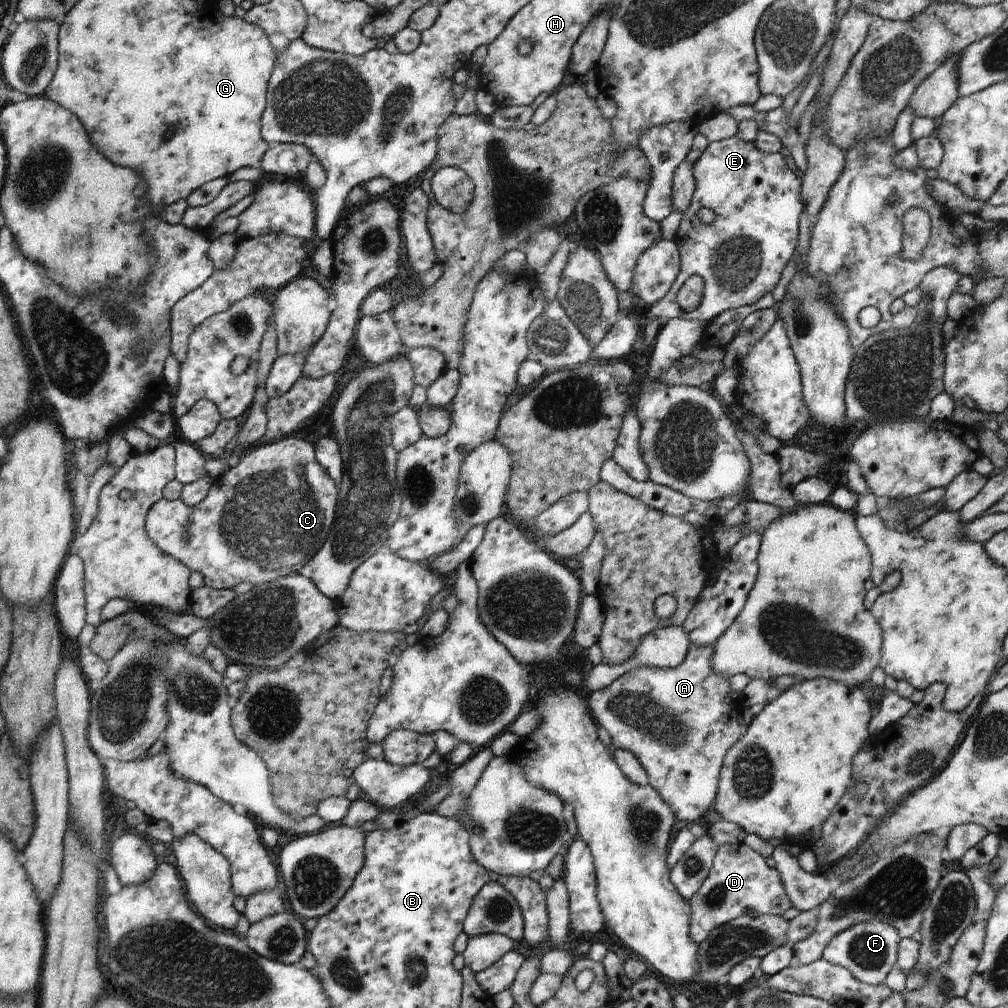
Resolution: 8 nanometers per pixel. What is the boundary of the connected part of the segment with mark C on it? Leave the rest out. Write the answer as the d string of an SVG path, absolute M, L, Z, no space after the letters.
M298 433L282 438L276 442L265 443L259 446L254 446L250 452L234 462L229 470L221 477L213 480L211 487L208 489L208 494L200 504L196 506L188 506L182 502L182 499L167 501L160 499L148 511L145 520L145 529L148 538L166 554L173 556L179 560L190 572L197 572L203 576L204 585L213 589L232 589L238 586L240 582L250 582L250 584L264 584L276 580L280 577L295 575L302 566L309 564L310 559L318 552L318 549L325 543L330 529L332 528L333 518L336 516L336 507L338 504L338 491L335 482L326 474L326 471L318 464L315 457L315 445L302 438L298 438Z

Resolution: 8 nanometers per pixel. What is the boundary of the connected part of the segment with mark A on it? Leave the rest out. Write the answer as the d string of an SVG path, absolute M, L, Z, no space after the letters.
M694 643L689 644L689 649L685 661L680 666L661 669L654 667L639 667L628 671L614 682L611 682L605 689L594 691L586 694L587 705L591 717L593 718L596 726L602 726L612 739L611 748L624 749L630 751L640 761L642 768L646 771L649 778L649 784L656 792L663 798L666 804L672 809L674 816L677 819L684 820L684 822L696 822L704 817L708 811L712 810L713 802L715 801L718 792L718 779L719 772L722 768L724 757L728 749L738 742L739 738L743 737L746 732L746 727L739 721L740 715L744 710L744 697L742 692L736 692L730 687L729 678L724 678L713 671L713 664L711 663L713 652L715 648L712 645L697 645Z

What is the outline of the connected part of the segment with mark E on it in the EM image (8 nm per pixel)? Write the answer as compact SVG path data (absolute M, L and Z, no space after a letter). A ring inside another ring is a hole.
M734 135L733 137L721 140L721 141L710 141L708 147L700 158L693 164L694 178L696 181L696 190L693 192L690 206L685 210L681 223L679 224L678 232L673 238L673 241L676 243L676 246L679 250L680 255L680 270L677 276L677 279L674 281L674 284L670 287L670 290L664 295L664 298L661 298L658 302L655 302L648 310L648 318L661 318L663 320L667 319L686 319L687 321L704 321L708 322L712 320L715 316L718 316L720 313L730 309L737 309L738 307L745 307L746 305L754 304L758 302L764 295L772 293L776 288L776 285L780 282L781 274L786 265L789 263L789 260L793 257L798 239L799 239L799 218L800 215L804 212L803 197L801 196L801 186L802 180L799 177L796 177L796 173L792 171L786 162L784 157L780 153L765 153L762 152L759 148L756 148L754 142L745 142L740 139L738 136ZM700 208L710 208L712 212L716 215L715 221L707 225L704 222L698 219L696 213ZM690 276L701 276L704 281L704 290L702 292L702 301L699 306L691 312L684 311L678 302L676 301L676 295L678 290L682 288L682 284L690 278Z

